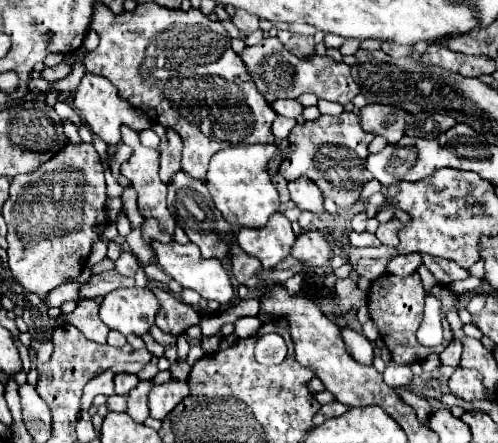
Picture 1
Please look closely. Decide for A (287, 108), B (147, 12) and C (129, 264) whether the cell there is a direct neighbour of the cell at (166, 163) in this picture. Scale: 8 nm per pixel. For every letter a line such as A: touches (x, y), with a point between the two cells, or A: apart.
A: apart
B: touches (182, 144)
C: apart

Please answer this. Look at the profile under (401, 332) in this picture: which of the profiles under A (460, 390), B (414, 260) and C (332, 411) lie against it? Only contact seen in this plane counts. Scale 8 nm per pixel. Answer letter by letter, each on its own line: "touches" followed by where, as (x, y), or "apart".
A: apart
B: touches (400, 275)
C: apart

